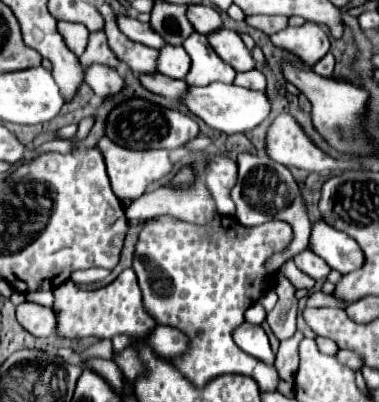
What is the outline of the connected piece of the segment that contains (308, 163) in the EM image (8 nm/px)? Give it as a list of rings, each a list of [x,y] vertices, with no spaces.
[[[279,115],[267,133],[267,155],[283,165],[299,167],[305,171],[335,171],[337,167],[353,169],[361,167],[359,161],[335,161],[319,151],[303,133],[299,123],[291,115]]]

